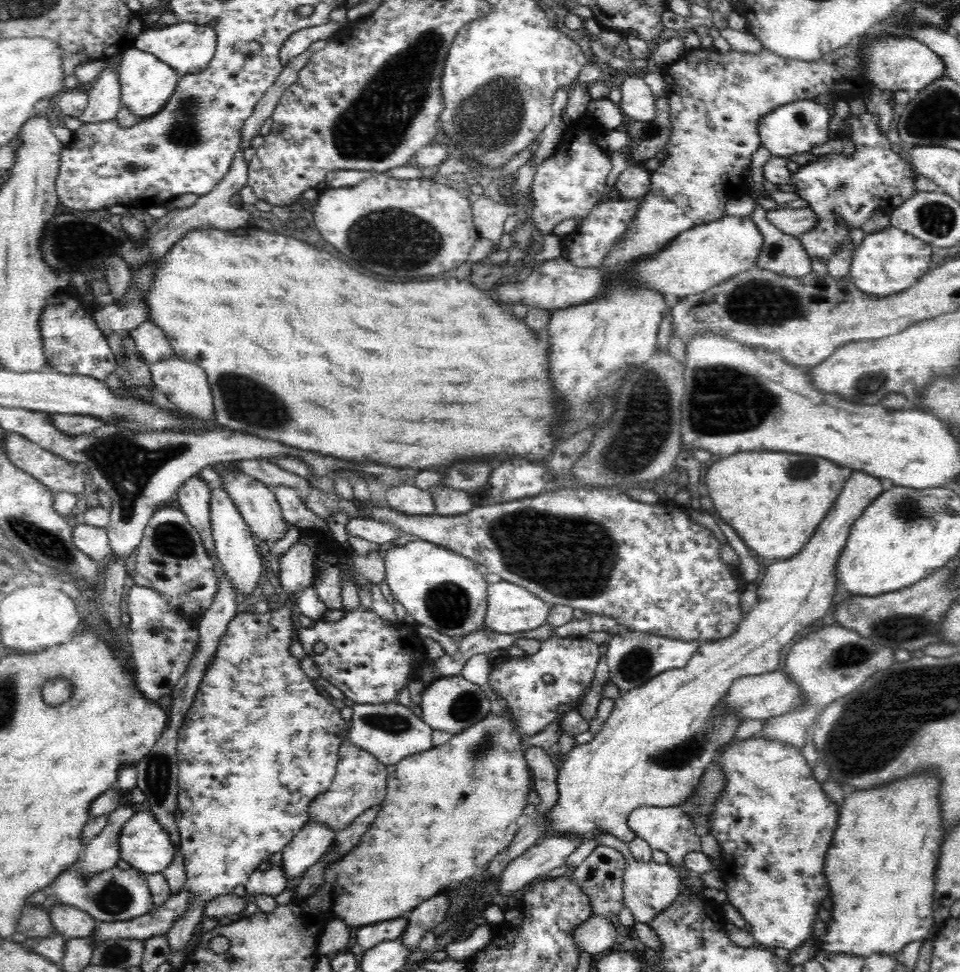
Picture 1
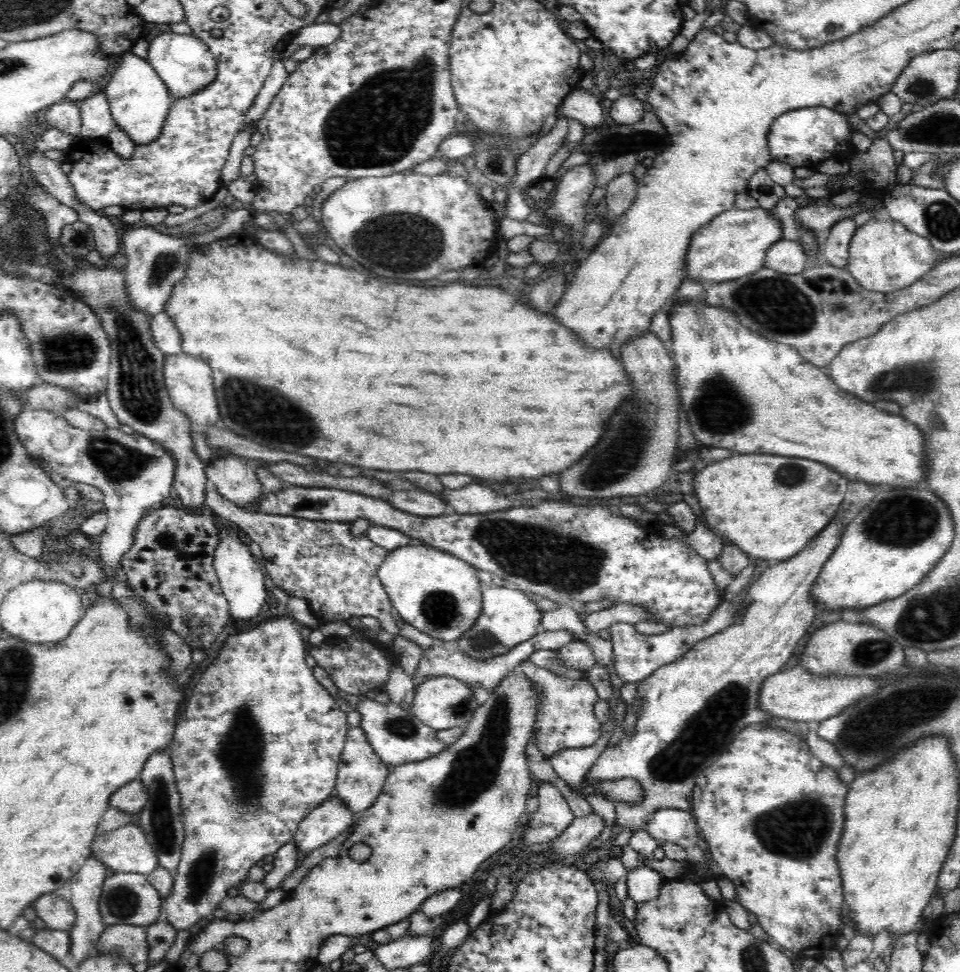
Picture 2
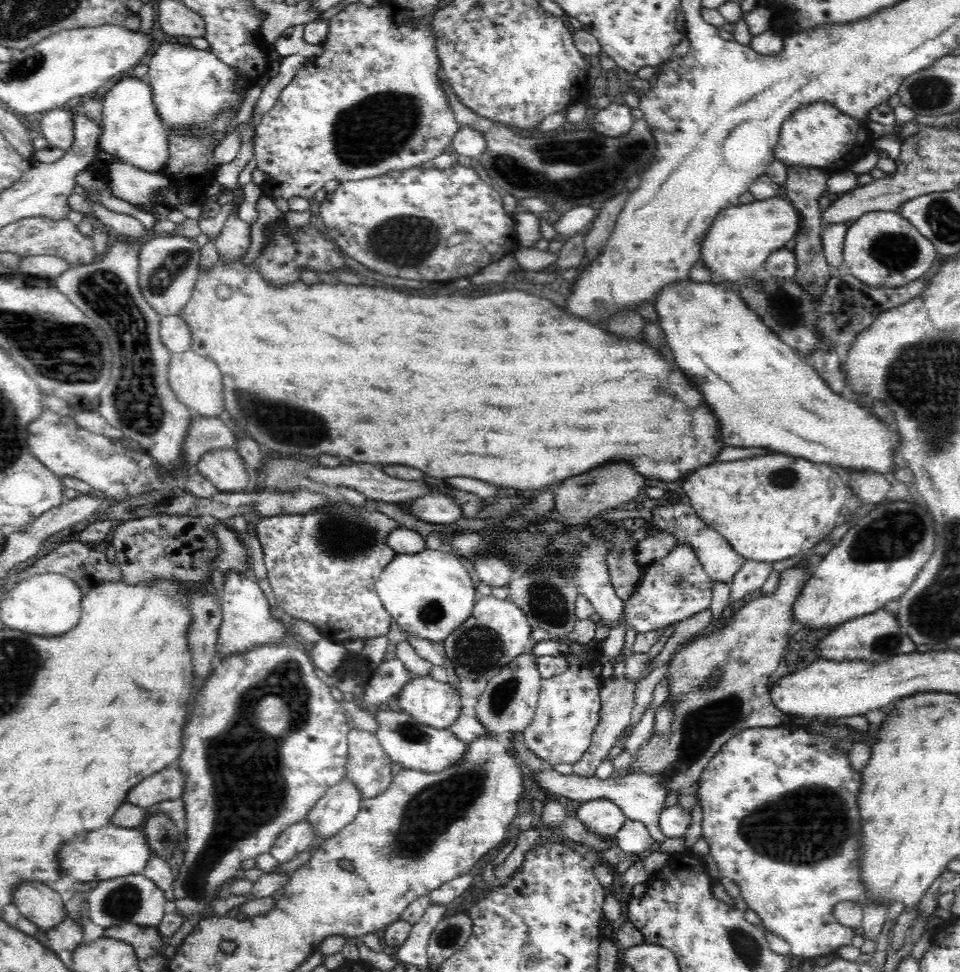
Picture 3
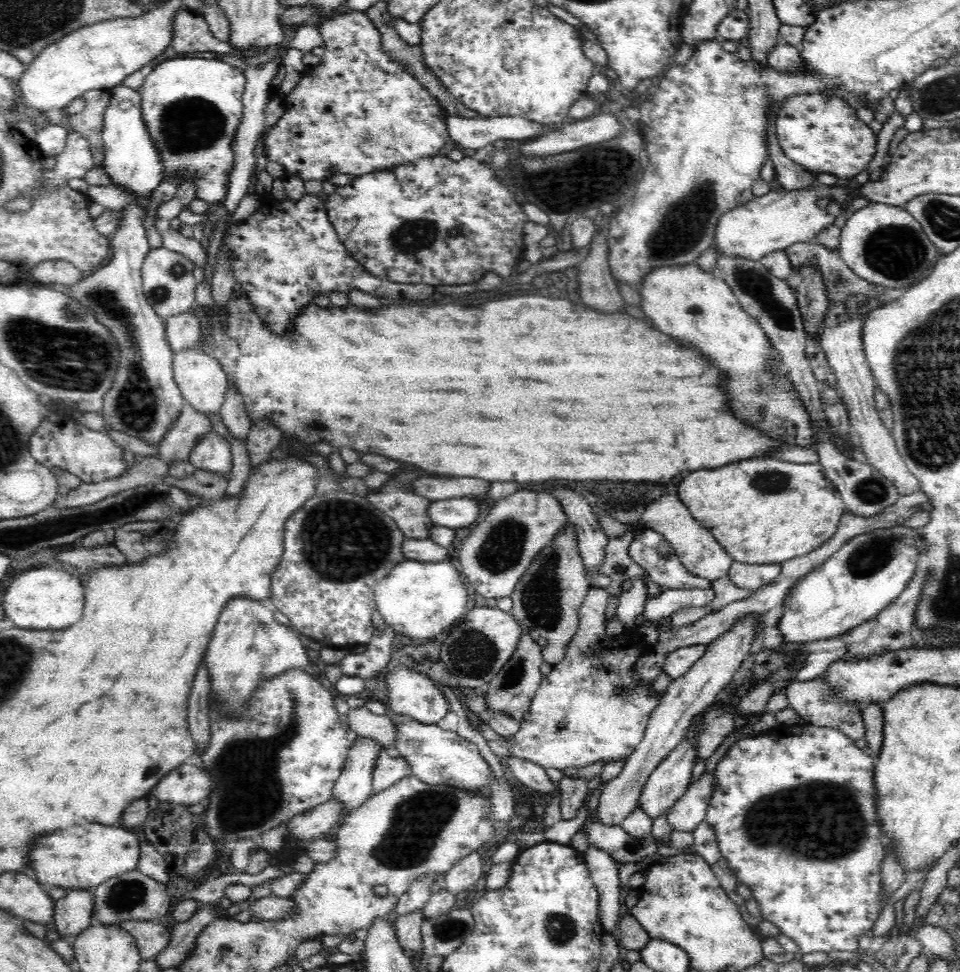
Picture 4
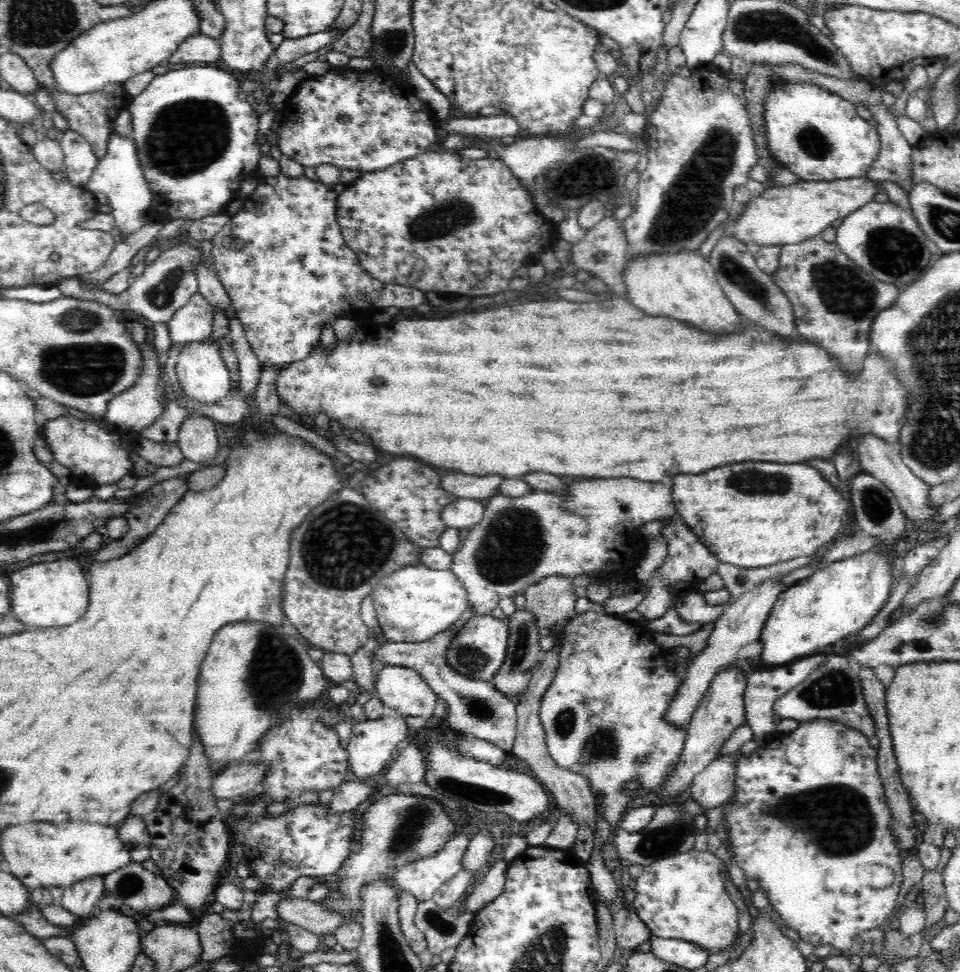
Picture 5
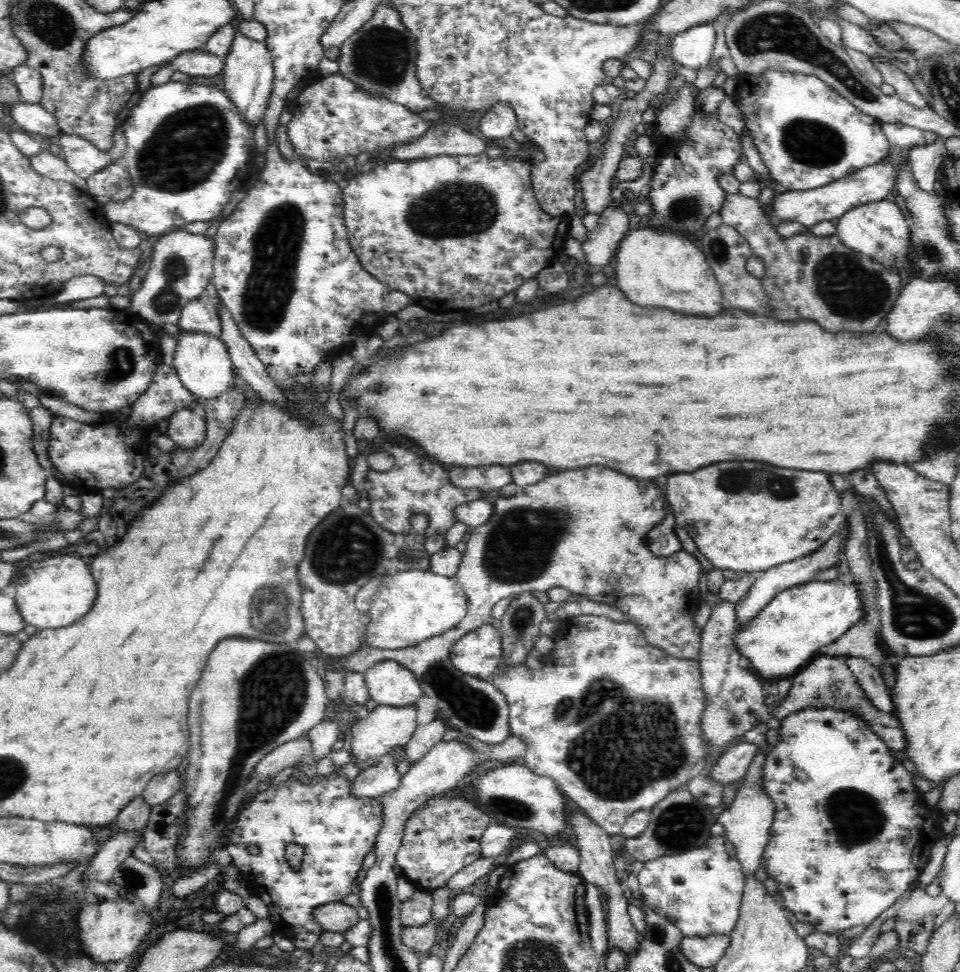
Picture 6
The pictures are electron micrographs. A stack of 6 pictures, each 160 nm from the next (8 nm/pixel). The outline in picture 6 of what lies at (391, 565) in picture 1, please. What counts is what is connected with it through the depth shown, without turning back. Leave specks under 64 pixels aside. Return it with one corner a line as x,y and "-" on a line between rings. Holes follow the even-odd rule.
410,569
380,579
377,594
368,612
364,642
380,649
416,646
429,638
455,628
467,611
468,597
457,578
442,576
426,569

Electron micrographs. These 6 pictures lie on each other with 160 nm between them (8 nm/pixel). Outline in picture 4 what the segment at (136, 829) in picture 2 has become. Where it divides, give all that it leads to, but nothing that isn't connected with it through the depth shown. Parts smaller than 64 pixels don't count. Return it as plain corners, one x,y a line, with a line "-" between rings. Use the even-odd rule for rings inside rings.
92,822
74,825
68,830
59,830
59,832
42,836
34,842
36,844
30,854
32,860
29,860
29,864
31,864
34,874
36,873
33,878
36,878
38,883
42,883
44,886
52,884
66,889
92,890
114,876
134,871
141,860
141,841
138,836
128,830
121,829
119,824
105,825

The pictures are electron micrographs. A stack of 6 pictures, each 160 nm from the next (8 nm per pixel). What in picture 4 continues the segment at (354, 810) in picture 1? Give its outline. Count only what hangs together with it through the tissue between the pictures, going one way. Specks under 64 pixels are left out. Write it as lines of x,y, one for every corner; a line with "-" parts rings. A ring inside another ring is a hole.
385,748
379,752
373,768
372,792
378,794
389,786
396,784
405,776
412,776
412,771
407,760
400,757
389,756

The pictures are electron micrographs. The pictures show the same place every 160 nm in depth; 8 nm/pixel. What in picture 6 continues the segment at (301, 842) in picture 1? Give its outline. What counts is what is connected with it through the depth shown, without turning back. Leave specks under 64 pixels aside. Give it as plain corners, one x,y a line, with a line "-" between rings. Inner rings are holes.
378,704
365,718
356,720
351,726
351,734
346,741
351,748
351,754
355,756
352,759
362,767
369,766
368,760
378,759
388,754
392,748
405,745
412,738
418,725
417,710
414,704
398,707

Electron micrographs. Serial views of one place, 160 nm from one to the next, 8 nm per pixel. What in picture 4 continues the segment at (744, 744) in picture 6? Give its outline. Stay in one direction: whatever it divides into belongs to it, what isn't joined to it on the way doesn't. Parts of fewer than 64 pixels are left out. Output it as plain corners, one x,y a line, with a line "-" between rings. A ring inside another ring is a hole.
703,773
667,812
668,827
672,831
693,832
704,820
714,787
714,775

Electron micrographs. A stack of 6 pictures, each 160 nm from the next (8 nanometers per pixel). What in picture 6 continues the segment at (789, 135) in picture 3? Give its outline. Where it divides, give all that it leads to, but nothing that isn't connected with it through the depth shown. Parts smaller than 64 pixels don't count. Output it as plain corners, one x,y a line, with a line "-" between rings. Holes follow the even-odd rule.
766,70
762,74
739,74
737,82
737,90
734,93
735,100
740,103
741,114
745,123
744,128
747,129
751,136
753,143
760,151
763,163
769,170
769,177
777,182
778,186
784,186
786,190
810,190
813,188
820,188
825,184
833,183
835,180
840,180
844,176
848,176
865,166
870,166
887,158
890,154
892,146
886,139
886,136
880,129
882,122
873,116
868,116
860,112
849,100
840,96
831,86
822,82
817,76
812,74
800,74
799,72
790,72
789,70

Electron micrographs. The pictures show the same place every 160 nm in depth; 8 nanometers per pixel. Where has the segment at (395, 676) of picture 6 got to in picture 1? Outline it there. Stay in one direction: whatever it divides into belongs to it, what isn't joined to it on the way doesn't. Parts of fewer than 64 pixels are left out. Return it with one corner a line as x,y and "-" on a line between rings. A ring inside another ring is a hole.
461,674
438,677
426,685
421,704
419,704
422,710
420,717
433,729
454,734
484,720
490,714
490,705
490,699
486,697
484,689
480,685
466,680

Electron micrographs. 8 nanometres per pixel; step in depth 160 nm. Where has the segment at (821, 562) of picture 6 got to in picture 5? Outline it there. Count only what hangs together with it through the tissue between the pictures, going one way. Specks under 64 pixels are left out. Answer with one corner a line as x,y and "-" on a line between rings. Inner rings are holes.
783,576
770,578
766,582
762,582
760,586
752,588
750,592
745,592
734,600
734,604
730,604
724,614
715,621
714,630
707,640
706,646
691,660
686,669
683,681
678,686
672,702
669,704
668,710
664,713
663,719
678,728
687,728
690,724
692,715
696,712
697,706
700,706
707,688
712,684
712,678
720,672
726,670
730,664
738,661
738,650
750,642
759,641
762,635
766,620
774,608
774,604
778,600
784,588
780,585

